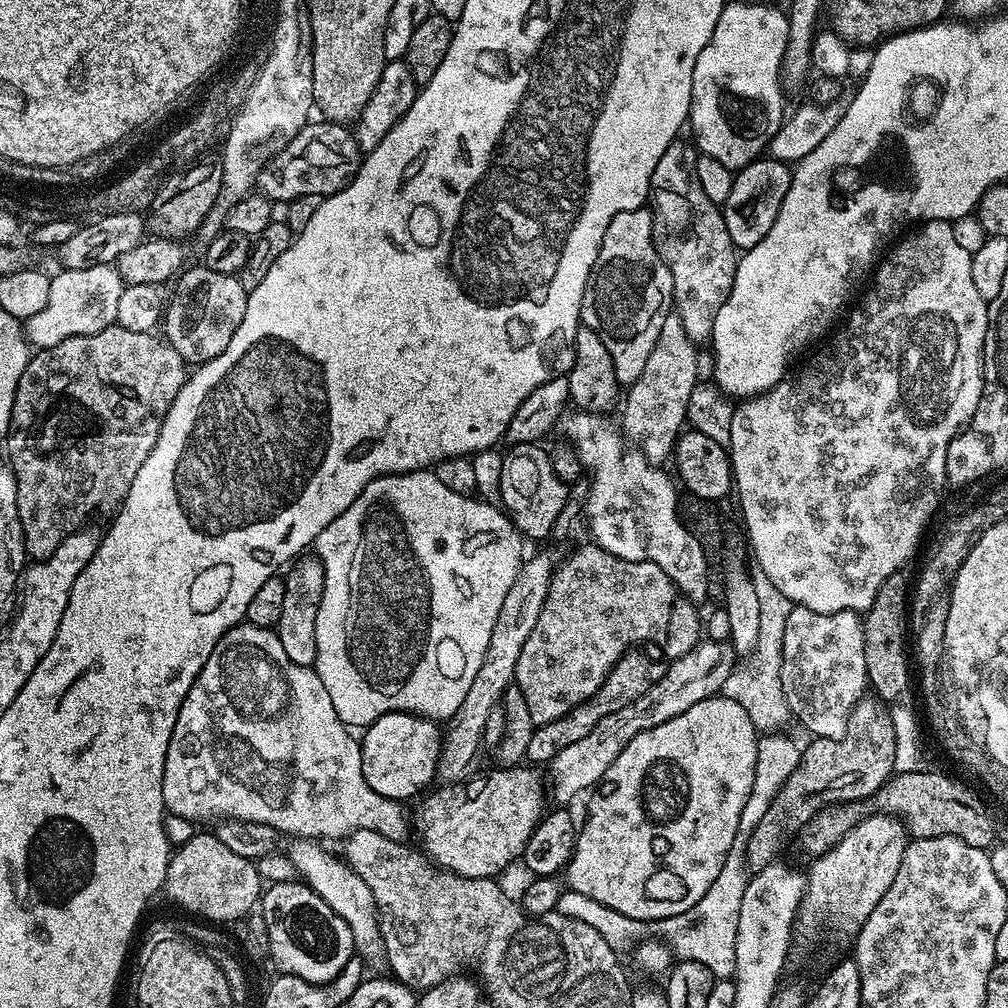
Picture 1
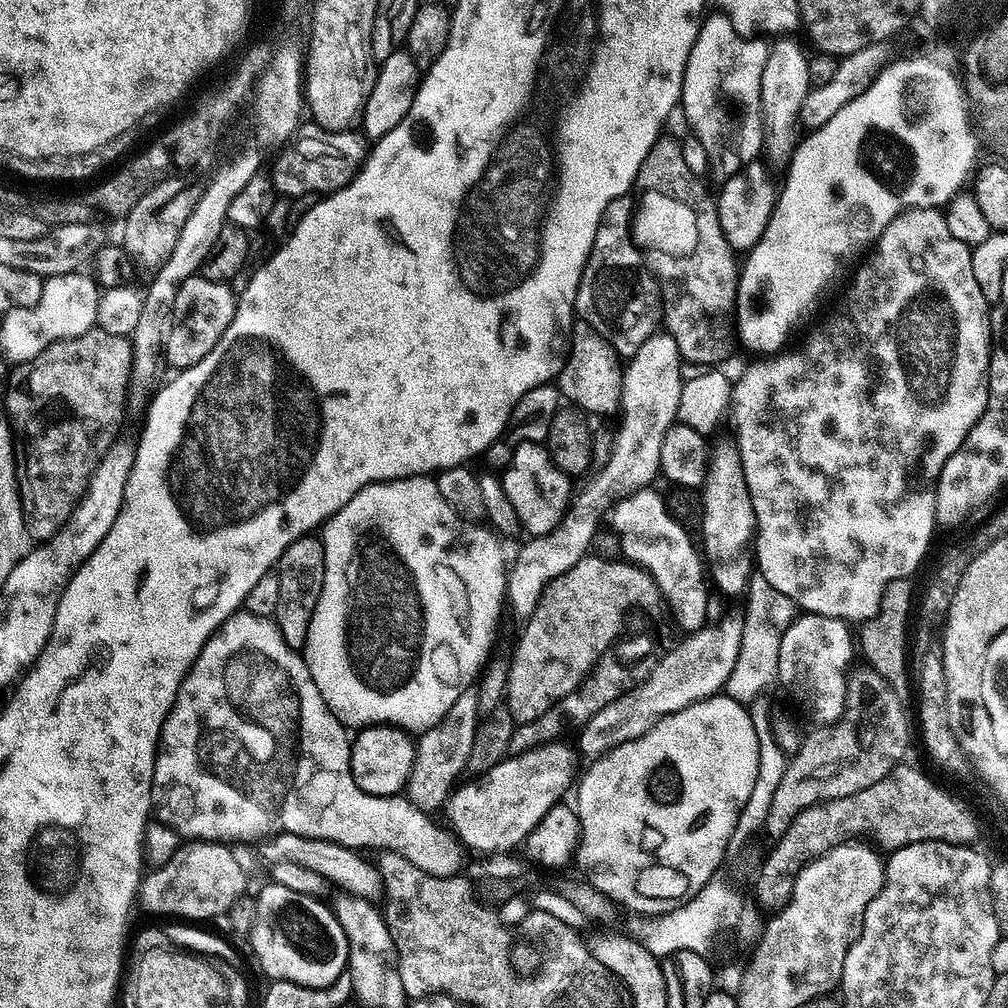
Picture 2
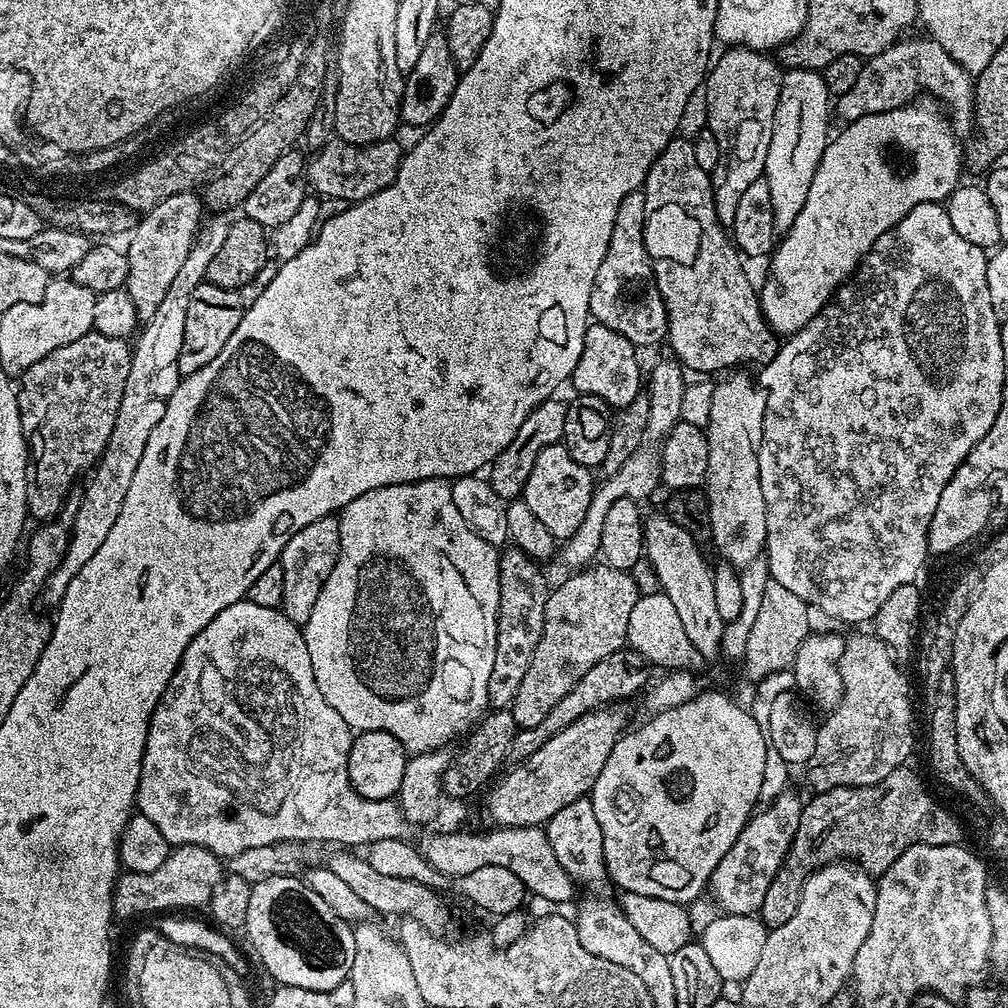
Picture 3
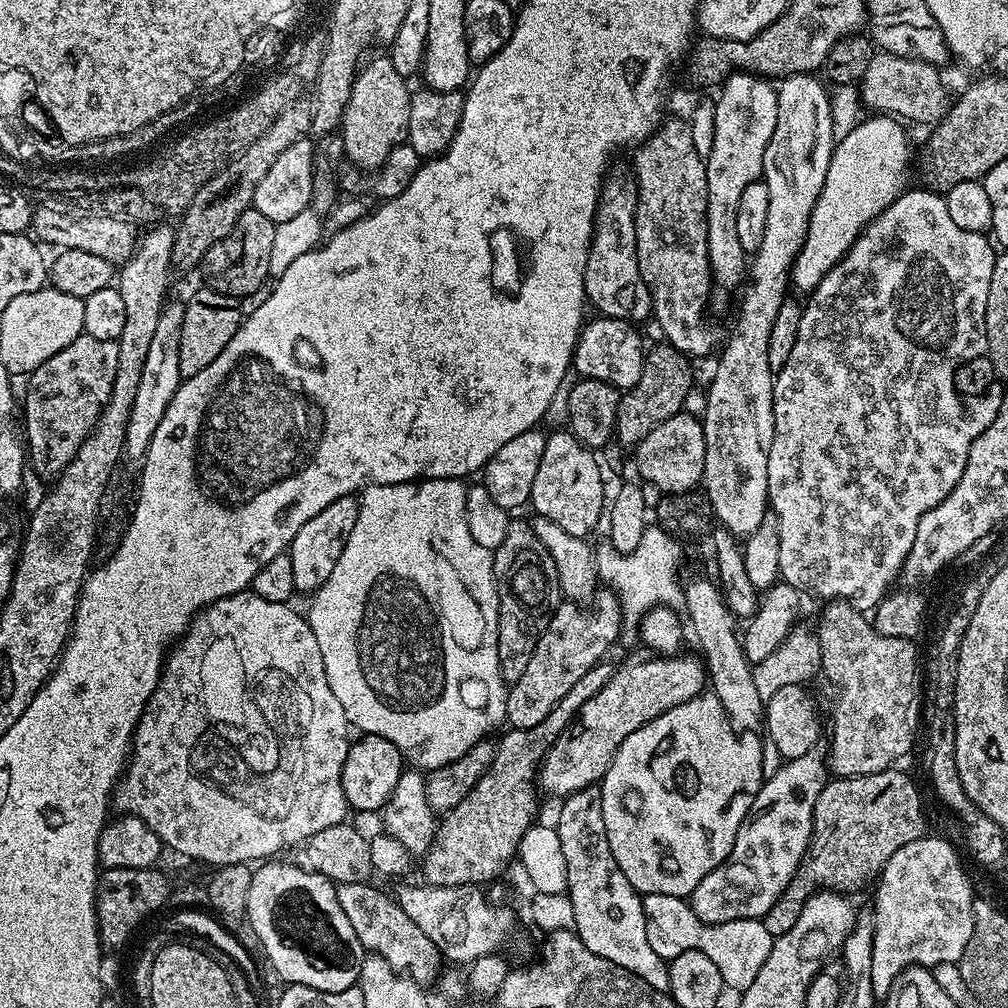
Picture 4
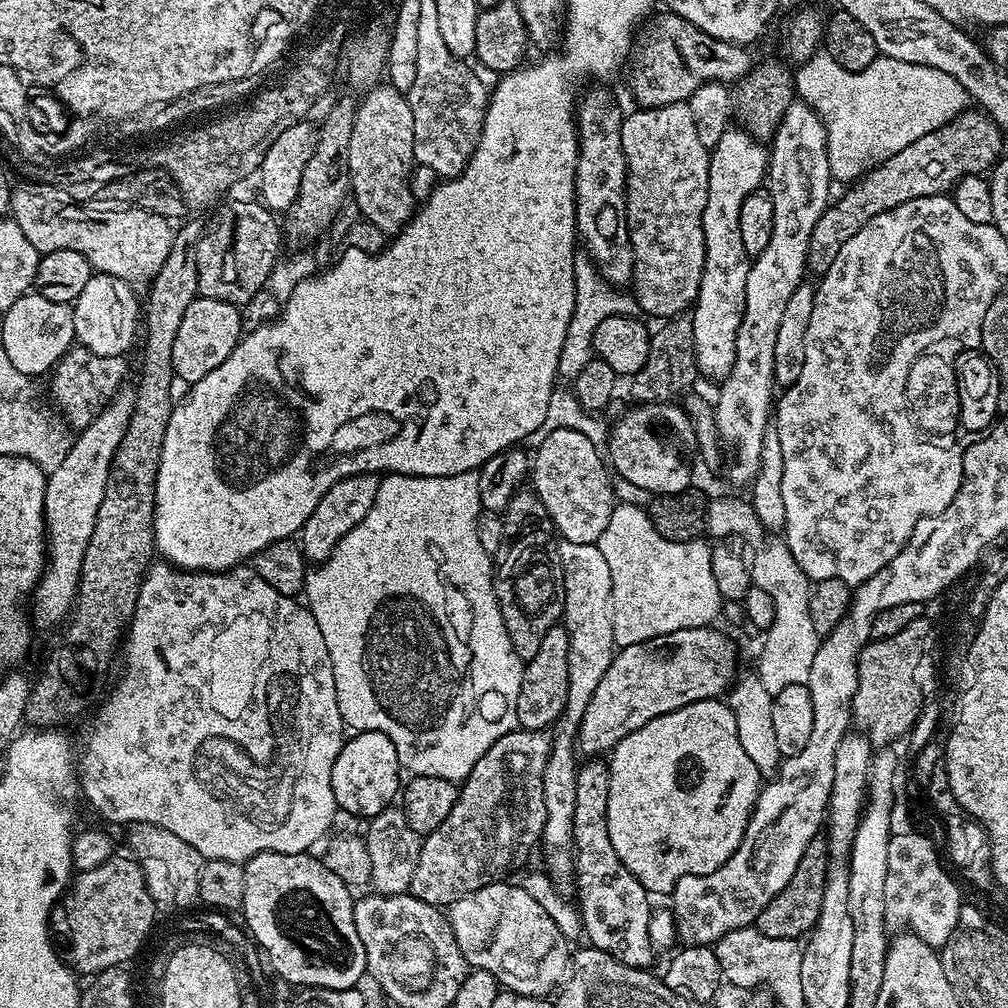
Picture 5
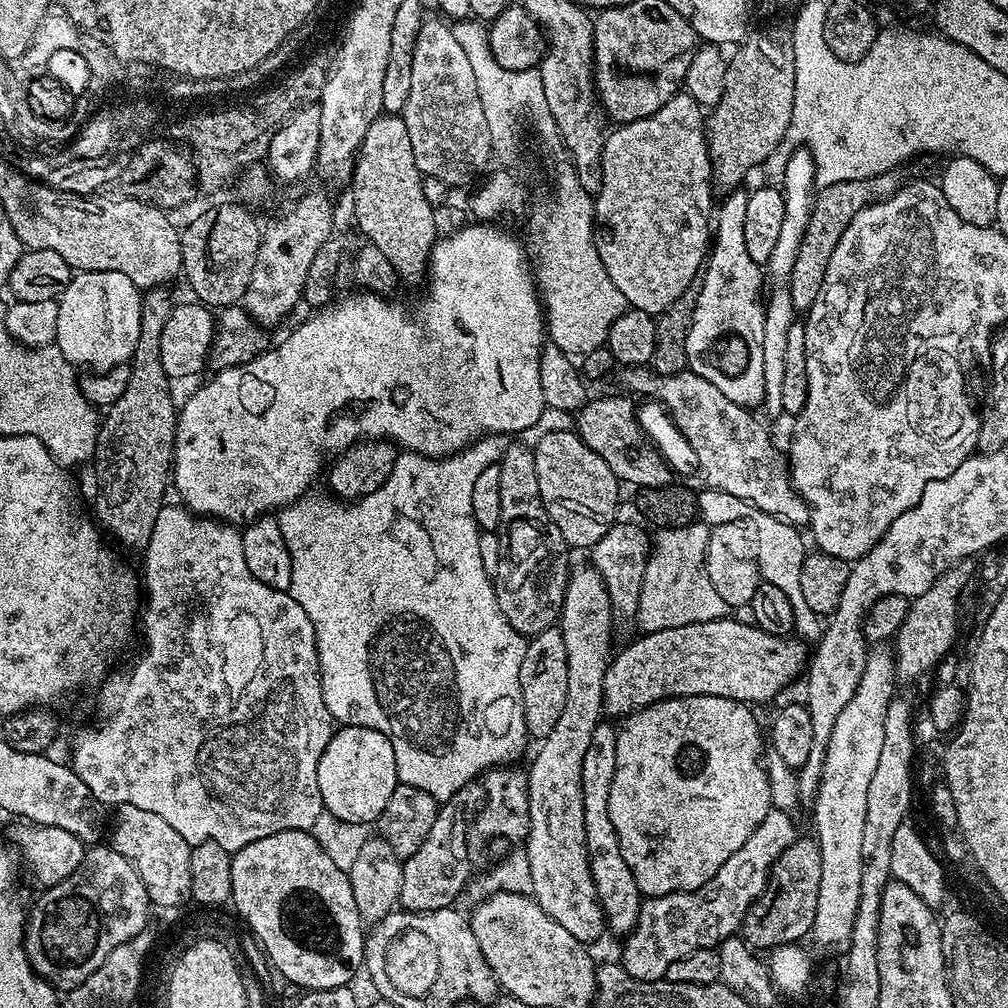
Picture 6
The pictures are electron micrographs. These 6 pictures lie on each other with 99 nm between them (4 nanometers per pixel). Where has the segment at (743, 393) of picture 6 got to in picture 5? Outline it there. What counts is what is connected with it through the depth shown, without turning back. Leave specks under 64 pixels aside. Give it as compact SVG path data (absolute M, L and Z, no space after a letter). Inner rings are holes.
M730 126L718 138L718 146L708 158L706 210L702 214L704 231L704 269L696 302L690 315L694 330L696 364L701 377L723 382L736 357L738 326L746 306L746 274L750 258L742 246L742 202L765 183L769 149L743 127Z

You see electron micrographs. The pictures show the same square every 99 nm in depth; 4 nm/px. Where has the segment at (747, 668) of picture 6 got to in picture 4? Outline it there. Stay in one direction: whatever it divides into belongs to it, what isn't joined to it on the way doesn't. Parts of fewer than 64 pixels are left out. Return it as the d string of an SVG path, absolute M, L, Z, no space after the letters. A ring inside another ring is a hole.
M653 655L653 660L636 660L633 664L624 664L613 671L610 682L578 710L578 714L558 734L558 738L548 748L548 753L540 761L538 769L538 788L541 793L549 792L552 796L563 798L574 794L583 788L599 785L604 779L610 762L614 762L614 754L634 730L638 730L646 722L666 714L666 710L674 710L674 706L682 706L682 702L690 702L690 698L700 695L706 688L706 669L703 659L699 655L684 656L677 655Z

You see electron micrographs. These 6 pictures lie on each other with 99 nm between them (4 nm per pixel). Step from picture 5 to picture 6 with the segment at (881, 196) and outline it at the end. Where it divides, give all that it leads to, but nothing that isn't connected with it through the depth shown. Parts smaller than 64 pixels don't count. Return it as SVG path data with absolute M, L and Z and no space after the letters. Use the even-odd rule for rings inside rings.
M883 172L881 176L873 176L871 180L834 182L815 193L810 222L806 222L806 234L802 234L802 246L798 246L798 258L794 258L794 270L790 270L786 278L790 301L797 313L807 313L814 306L818 290L822 290L822 282L826 278L826 266L830 266L830 254L834 254L834 246L838 246L838 238L846 234L846 226L850 226L854 214L873 203L879 194L894 192L898 186L894 177L892 172Z

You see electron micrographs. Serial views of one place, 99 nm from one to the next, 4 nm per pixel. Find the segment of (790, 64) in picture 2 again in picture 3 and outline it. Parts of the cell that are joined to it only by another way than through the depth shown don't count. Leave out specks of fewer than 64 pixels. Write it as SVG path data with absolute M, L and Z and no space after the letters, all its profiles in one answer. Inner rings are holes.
M793 68L783 73L763 175L770 186L770 202L777 233L787 232L794 218L798 218L802 206L806 204L806 194L810 190L818 162L828 149L828 100L830 93L819 71Z

